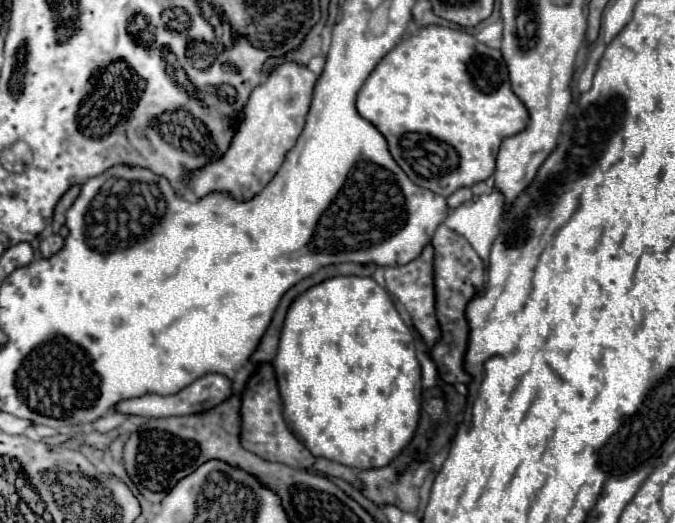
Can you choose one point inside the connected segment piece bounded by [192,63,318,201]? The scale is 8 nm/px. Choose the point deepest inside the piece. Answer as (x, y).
(276, 112)

